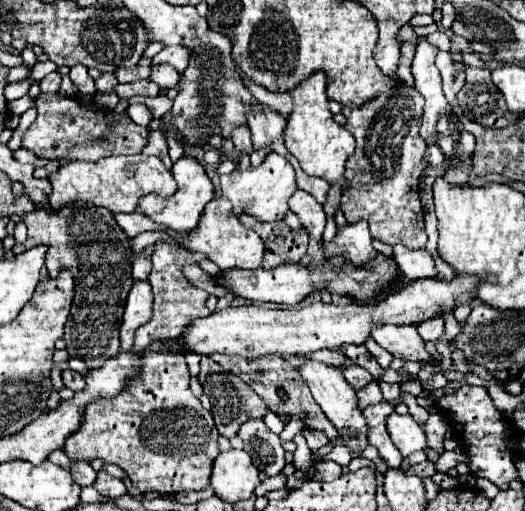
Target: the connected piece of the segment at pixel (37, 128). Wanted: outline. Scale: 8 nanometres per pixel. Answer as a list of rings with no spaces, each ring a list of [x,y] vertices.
[[[42,93],[36,101],[36,109],[38,117],[24,133],[22,149],[32,151],[42,159],[98,161],[108,155],[138,155],[146,145],[148,127],[140,127],[128,115],[122,115],[110,129],[110,125],[114,123],[112,113],[106,113],[92,105],[82,105],[74,97],[62,97],[58,93]]]

